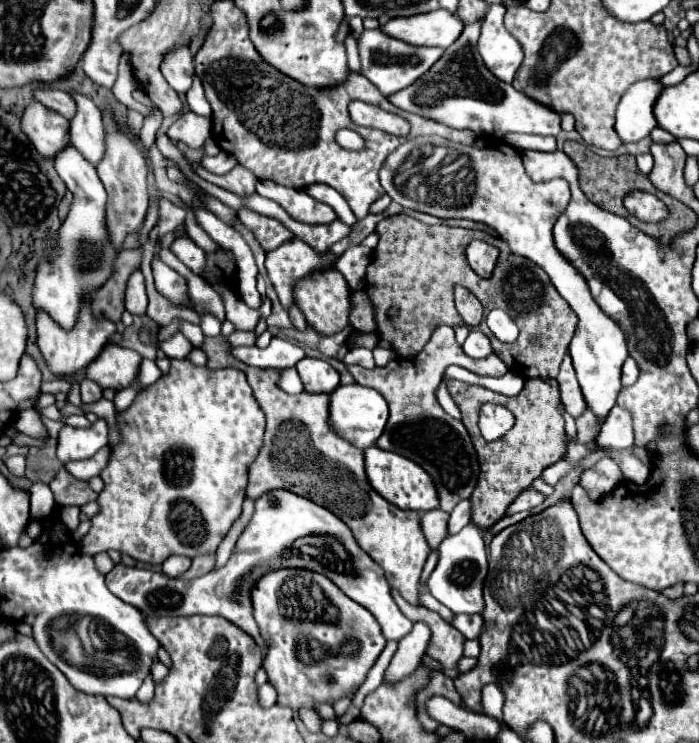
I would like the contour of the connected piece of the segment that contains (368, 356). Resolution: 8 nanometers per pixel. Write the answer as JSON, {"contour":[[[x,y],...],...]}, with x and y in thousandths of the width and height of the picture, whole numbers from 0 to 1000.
{"contour":[[[519,467],[502,470],[502,472],[494,478],[494,489],[511,489],[511,491],[519,491],[519,494],[536,494],[534,475],[531,475],[528,470],[519,470]]]}

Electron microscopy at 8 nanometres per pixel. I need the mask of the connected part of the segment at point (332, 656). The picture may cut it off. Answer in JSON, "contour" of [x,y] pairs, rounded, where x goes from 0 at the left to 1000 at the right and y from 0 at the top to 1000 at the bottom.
{"contour":[[[419,766],[379,774],[379,779],[371,779],[368,790],[362,790],[362,820],[373,857],[382,865],[376,900],[396,930],[396,949],[413,952],[422,960],[431,954],[454,954],[459,946],[476,946],[508,933],[551,871],[551,860],[536,830],[522,817],[499,806],[465,774],[448,769]]]}

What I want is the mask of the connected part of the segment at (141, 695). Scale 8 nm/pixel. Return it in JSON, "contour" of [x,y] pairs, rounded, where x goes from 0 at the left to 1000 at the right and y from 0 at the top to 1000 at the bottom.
{"contour":[[[216,908],[207,914],[207,919],[202,922],[202,927],[196,930],[196,941],[202,943],[202,946],[216,946],[219,943],[219,927],[222,927],[222,919],[219,919],[219,914],[216,914]]]}

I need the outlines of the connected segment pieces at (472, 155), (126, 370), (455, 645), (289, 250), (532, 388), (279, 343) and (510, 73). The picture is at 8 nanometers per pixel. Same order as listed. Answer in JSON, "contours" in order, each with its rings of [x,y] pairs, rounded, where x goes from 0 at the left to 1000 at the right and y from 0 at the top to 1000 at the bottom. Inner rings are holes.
{"contours":[[[[685,184],[685,198],[680,198],[680,195],[662,198],[662,209],[668,209],[674,214],[674,227],[680,230],[680,252],[682,252],[680,262],[671,265],[668,273],[654,273],[648,279],[631,279],[628,273],[625,276],[597,273],[594,268],[579,265],[562,246],[565,233],[571,230],[577,217],[588,209],[594,192],[608,192],[608,190],[588,187],[554,211],[554,217],[542,233],[551,260],[562,271],[568,271],[571,276],[577,276],[582,281],[605,284],[605,287],[625,289],[634,295],[674,295],[674,297],[700,303],[711,311],[714,322],[720,322],[728,330],[731,341],[754,346],[763,354],[768,354],[771,359],[777,359],[777,365],[785,370],[785,376],[794,384],[794,389],[800,392],[800,397],[814,408],[814,413],[828,427],[828,435],[825,435],[825,443],[823,443],[823,451],[817,459],[820,494],[823,494],[831,526],[837,532],[843,550],[854,561],[866,561],[874,553],[874,548],[880,545],[883,529],[888,526],[888,513],[886,513],[888,491],[900,478],[897,475],[897,454],[888,445],[888,440],[871,424],[866,424],[866,419],[860,419],[860,413],[851,408],[845,389],[843,389],[837,373],[831,370],[831,365],[814,349],[808,349],[808,343],[794,332],[791,303],[814,273],[814,249],[805,241],[763,246],[748,227],[745,209],[740,201],[720,192],[717,187]]],[[[153,462],[144,478],[139,478],[133,489],[127,489],[122,502],[127,510],[139,513],[147,524],[153,521],[176,524],[185,521],[187,513],[196,507],[199,489],[202,489],[202,478],[196,472],[176,470],[165,462]]],[[[562,795],[562,806],[565,806],[565,812],[574,817],[574,822],[577,822],[588,836],[597,836],[597,833],[608,830],[608,838],[614,838],[614,844],[617,844],[617,849],[619,849],[619,860],[617,860],[617,865],[614,865],[611,882],[631,892],[634,906],[637,906],[639,911],[645,911],[645,914],[657,911],[654,892],[657,892],[657,887],[662,884],[662,868],[665,868],[668,860],[665,860],[645,838],[639,838],[637,833],[631,833],[631,828],[625,828],[622,822],[605,820],[602,814],[591,817],[591,814],[585,814],[585,812],[577,812],[571,803],[574,803],[574,801],[571,801],[568,795]]],[[[416,322],[382,341],[382,367],[393,384],[399,405],[413,413],[419,408],[419,384],[454,359],[476,359],[479,343],[456,346],[436,324]]],[[[639,510],[639,524],[654,548],[662,559],[662,572],[668,575],[674,594],[680,599],[682,615],[685,615],[685,647],[674,666],[674,704],[685,712],[705,709],[717,696],[722,696],[725,682],[751,661],[760,655],[760,650],[783,631],[785,626],[803,620],[811,610],[811,585],[808,585],[808,564],[803,559],[803,529],[800,515],[794,510],[751,510],[751,521],[737,534],[722,534],[717,529],[682,521],[682,518],[665,518],[654,510]],[[691,542],[714,542],[725,548],[737,559],[737,572],[731,580],[725,580],[722,588],[711,594],[694,594],[682,575],[685,550]]],[[[391,454],[385,467],[371,470],[371,467],[333,467],[330,470],[336,480],[348,483],[348,489],[368,491],[371,495],[398,495],[422,494],[425,486],[436,480],[433,470],[419,464],[411,456]]],[[[702,7],[700,17],[694,20],[691,34],[688,34],[685,71],[688,71],[697,93],[711,106],[731,112],[748,82],[748,63],[722,39],[720,20],[722,20],[720,7]]]]}

